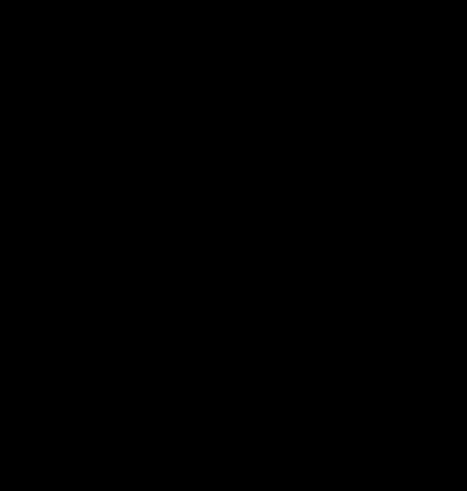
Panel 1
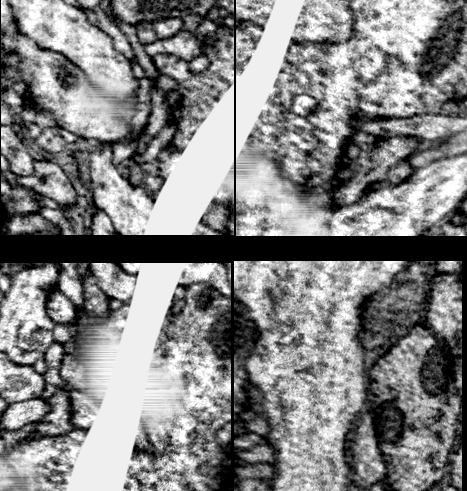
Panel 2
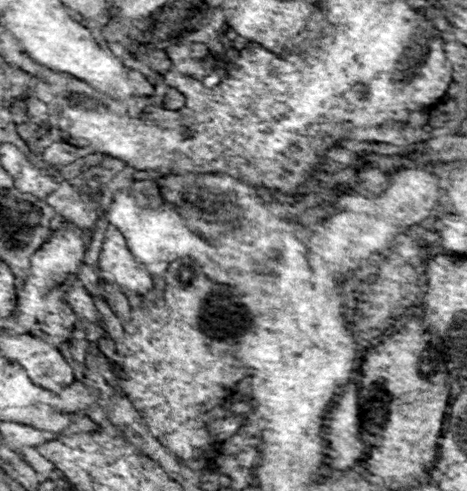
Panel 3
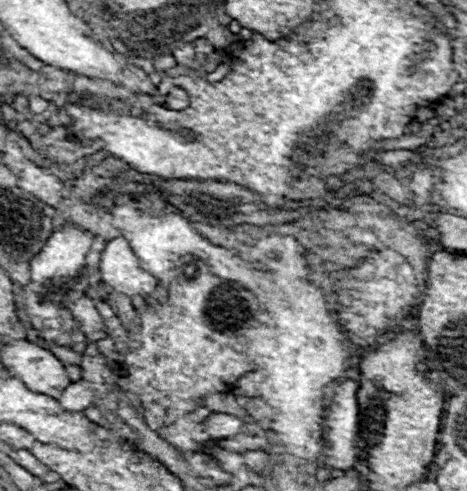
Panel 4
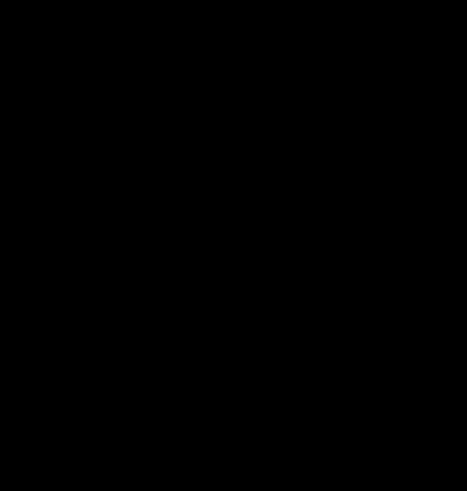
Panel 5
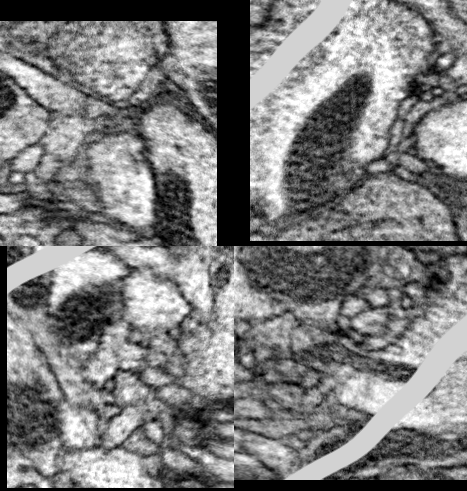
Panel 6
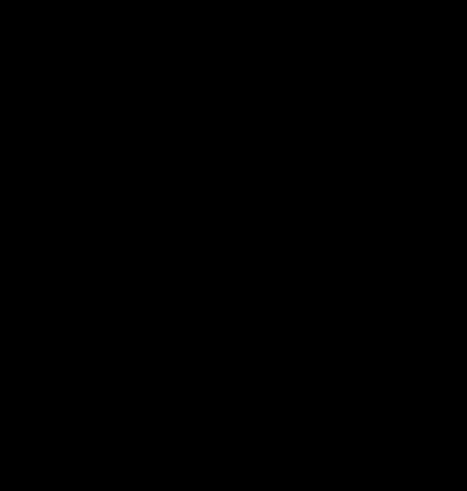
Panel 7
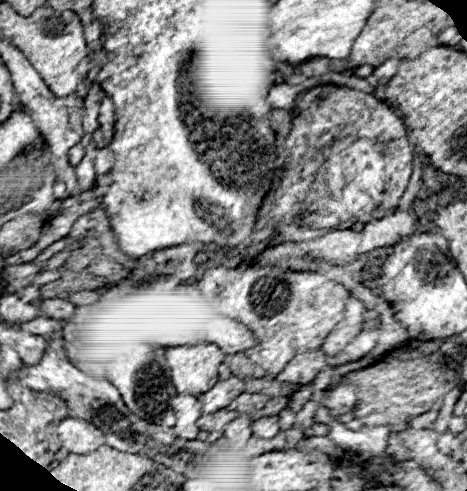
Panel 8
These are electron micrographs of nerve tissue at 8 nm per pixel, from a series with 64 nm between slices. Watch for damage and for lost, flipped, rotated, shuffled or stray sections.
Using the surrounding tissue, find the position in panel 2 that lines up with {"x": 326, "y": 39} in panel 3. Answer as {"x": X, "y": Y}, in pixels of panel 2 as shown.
{"x": 347, "y": 25}

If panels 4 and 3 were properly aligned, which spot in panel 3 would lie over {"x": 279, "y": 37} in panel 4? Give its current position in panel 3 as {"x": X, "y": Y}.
{"x": 276, "y": 46}

